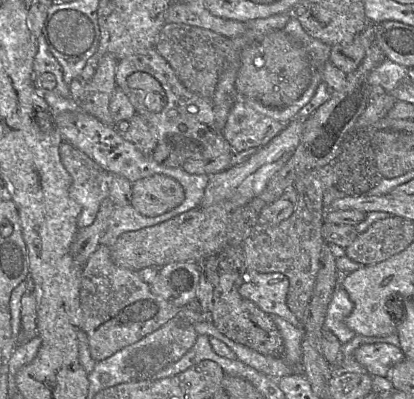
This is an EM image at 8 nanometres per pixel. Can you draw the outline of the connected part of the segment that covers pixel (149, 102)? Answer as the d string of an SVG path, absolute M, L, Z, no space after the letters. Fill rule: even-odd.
M135 72L128 79L129 101L137 114L159 113L166 104L166 96L160 83L144 72Z

